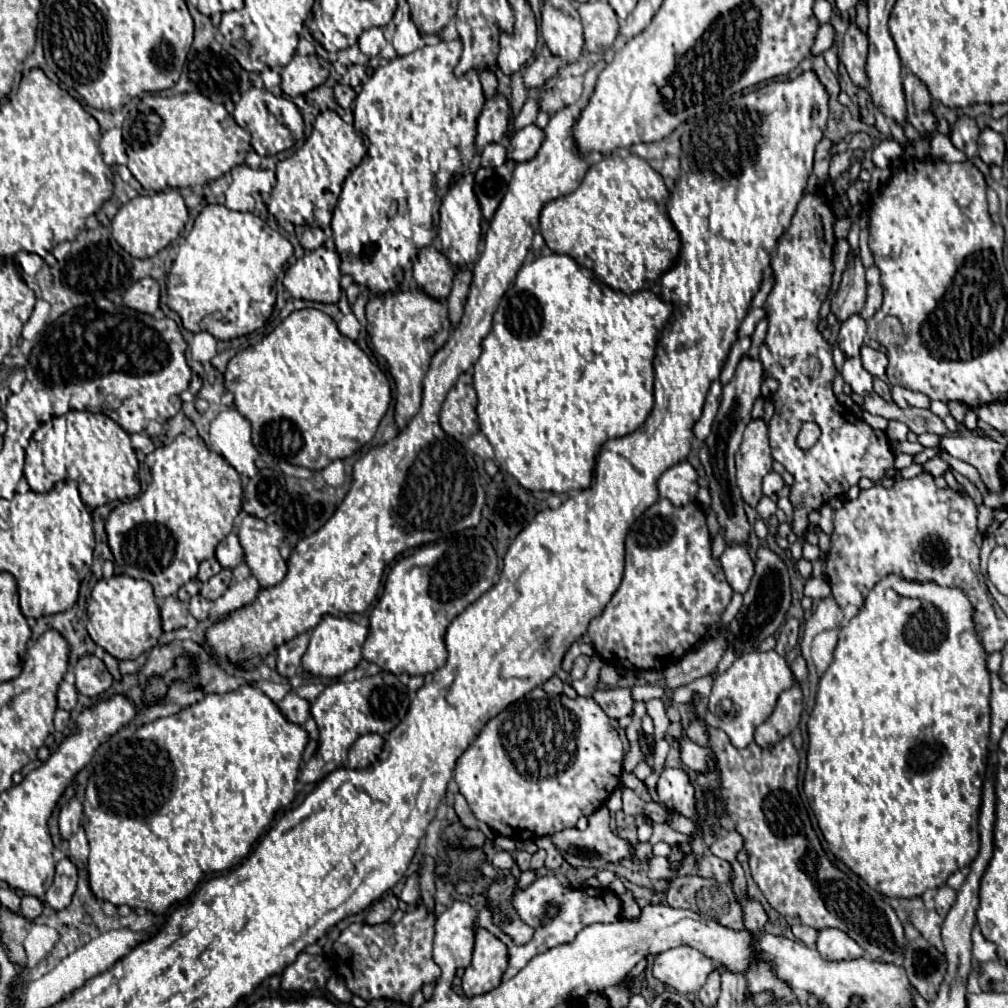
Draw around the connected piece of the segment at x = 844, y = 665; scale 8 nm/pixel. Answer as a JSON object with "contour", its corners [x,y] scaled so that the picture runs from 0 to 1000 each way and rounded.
{"contour":[[[879,572],[869,578],[853,608],[831,626],[831,640],[823,662],[813,672],[810,699],[802,713],[802,745],[798,787],[804,803],[810,809],[812,820],[821,836],[821,842],[843,864],[857,872],[867,884],[879,890],[913,890],[919,882],[931,882],[938,872],[960,860],[972,840],[970,807],[974,795],[974,775],[978,769],[980,737],[982,737],[982,668],[978,664],[978,648],[964,620],[964,600],[952,584],[933,582],[929,578],[905,578],[895,572]]]}

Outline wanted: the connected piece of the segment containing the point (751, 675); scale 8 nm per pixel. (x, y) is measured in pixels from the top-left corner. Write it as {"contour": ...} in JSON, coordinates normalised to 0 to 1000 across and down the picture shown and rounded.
{"contour":[[[770,646],[738,648],[726,658],[722,666],[708,674],[706,688],[702,691],[702,705],[710,711],[712,723],[716,723],[724,731],[726,739],[730,739],[730,743],[738,743],[748,735],[746,719],[756,719],[766,709],[772,689],[786,680],[788,670],[778,652],[774,652]]]}

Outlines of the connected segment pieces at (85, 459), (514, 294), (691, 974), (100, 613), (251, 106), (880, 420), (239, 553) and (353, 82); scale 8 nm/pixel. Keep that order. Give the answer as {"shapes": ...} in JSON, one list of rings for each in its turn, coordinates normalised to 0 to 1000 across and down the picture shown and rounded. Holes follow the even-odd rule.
{"shapes":[[[[69,408],[63,414],[56,414],[50,420],[44,420],[32,432],[25,451],[24,473],[30,485],[38,487],[38,489],[50,487],[56,477],[69,473],[77,479],[77,485],[81,489],[81,497],[93,505],[93,503],[99,503],[107,497],[135,493],[140,488],[139,477],[137,477],[138,458],[131,441],[129,441],[129,432],[103,410]]],[[[538,253],[526,263],[520,263],[514,269],[512,281],[504,291],[498,295],[494,309],[490,311],[490,324],[486,332],[478,338],[478,352],[470,362],[470,386],[474,390],[474,418],[476,418],[476,428],[482,432],[486,438],[490,451],[494,455],[494,461],[506,469],[508,473],[514,475],[514,479],[524,485],[524,487],[548,487],[548,489],[563,489],[567,485],[581,485],[587,479],[589,471],[589,459],[591,459],[591,449],[595,447],[597,439],[603,436],[619,434],[627,428],[631,428],[643,414],[649,402],[649,352],[651,352],[651,342],[655,336],[655,330],[659,322],[663,320],[663,314],[667,313],[667,301],[651,295],[647,289],[637,287],[627,293],[621,293],[617,289],[609,289],[607,285],[595,281],[587,269],[581,265],[575,265],[571,257],[565,253]]],[[[675,938],[651,947],[647,955],[647,965],[657,975],[669,979],[673,985],[690,985],[698,977],[708,955],[702,953],[692,941]]],[[[127,570],[99,574],[91,584],[86,610],[85,624],[88,631],[117,656],[135,654],[139,648],[151,644],[161,630],[159,606],[151,588],[151,580]]],[[[248,86],[242,94],[240,94],[240,98],[234,102],[234,108],[232,108],[232,118],[234,118],[234,122],[238,124],[238,126],[242,126],[242,128],[246,128],[248,132],[254,132],[256,136],[258,136],[258,140],[260,140],[260,146],[264,148],[264,152],[266,154],[274,154],[274,152],[278,152],[278,150],[284,150],[284,148],[288,148],[296,138],[300,138],[300,132],[302,132],[302,118],[300,118],[300,114],[298,114],[298,110],[296,110],[296,106],[288,100],[288,98],[284,98],[284,96],[272,96],[268,90],[264,90],[264,88],[254,88],[254,86]],[[280,100],[284,100],[282,104],[282,114],[280,114]],[[288,124],[292,124],[290,128],[298,128],[298,130],[290,130],[288,128]]],[[[856,407],[855,417],[861,420],[866,426],[879,428],[881,425],[881,417],[873,413],[865,412],[858,407]]],[[[228,529],[216,543],[214,543],[214,555],[220,563],[224,564],[232,564],[240,555],[242,555],[242,547],[240,541],[236,537],[236,533],[232,529]]],[[[354,63],[347,65],[344,71],[339,75],[338,79],[341,79],[340,84],[347,84],[352,87],[353,85],[363,81],[365,77],[363,67]]]]}

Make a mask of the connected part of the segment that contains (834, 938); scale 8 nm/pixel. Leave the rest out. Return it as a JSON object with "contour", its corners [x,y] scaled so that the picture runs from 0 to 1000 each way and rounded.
{"contour":[[[815,922],[810,938],[812,938],[813,947],[819,953],[851,951],[851,949],[857,947],[857,941],[833,922]]]}

